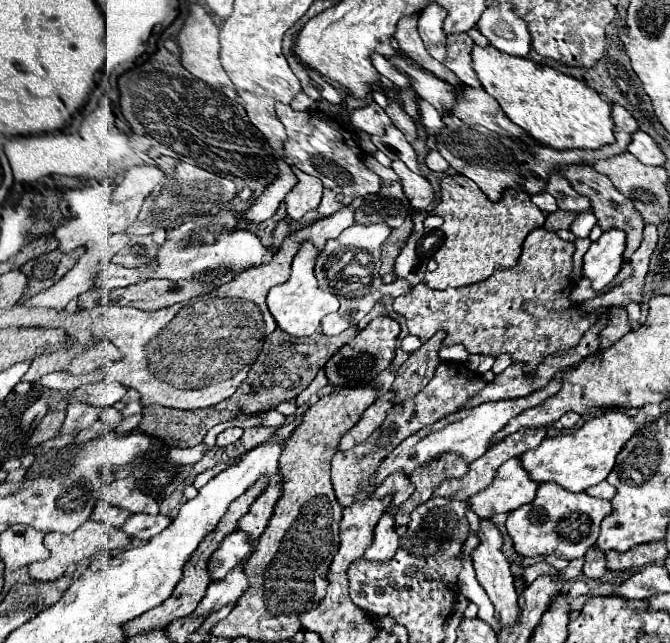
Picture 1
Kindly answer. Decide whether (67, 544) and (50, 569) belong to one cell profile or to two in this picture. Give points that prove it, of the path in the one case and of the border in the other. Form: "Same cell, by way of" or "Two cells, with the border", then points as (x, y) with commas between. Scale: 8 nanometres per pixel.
Same cell, by way of (58, 556)

